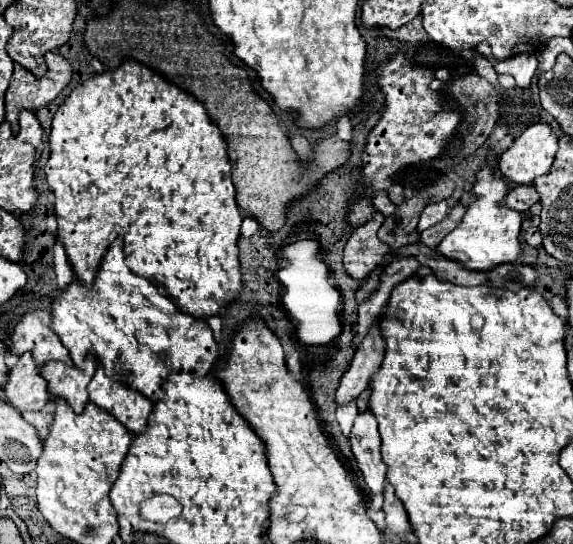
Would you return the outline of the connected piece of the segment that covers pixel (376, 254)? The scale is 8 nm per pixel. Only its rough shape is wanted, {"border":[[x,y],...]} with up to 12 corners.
{"border":[[377,213],[345,245],[345,269],[357,281],[389,253]]}

